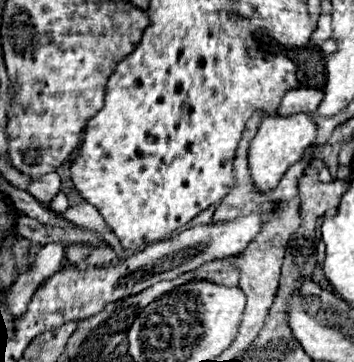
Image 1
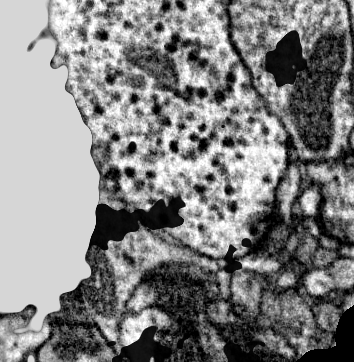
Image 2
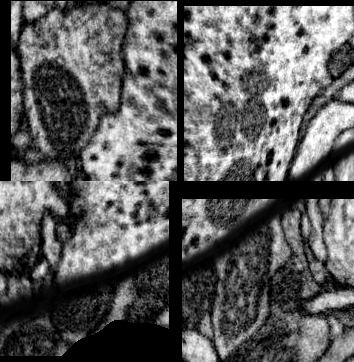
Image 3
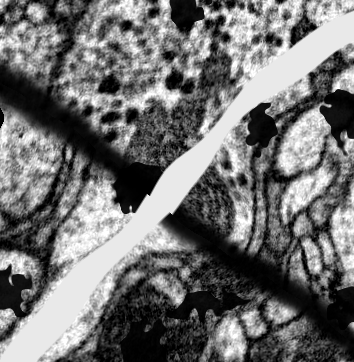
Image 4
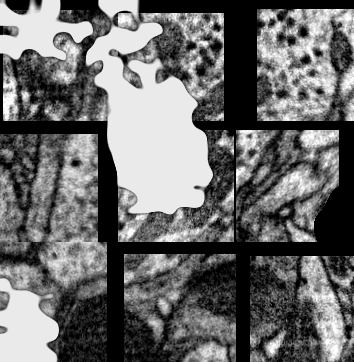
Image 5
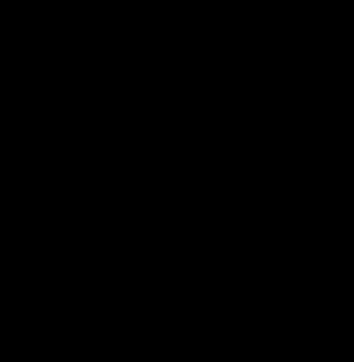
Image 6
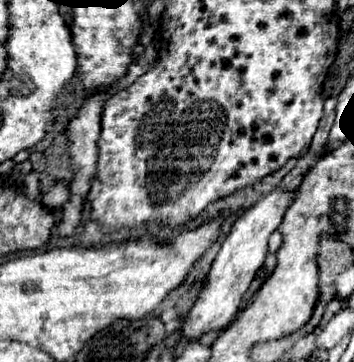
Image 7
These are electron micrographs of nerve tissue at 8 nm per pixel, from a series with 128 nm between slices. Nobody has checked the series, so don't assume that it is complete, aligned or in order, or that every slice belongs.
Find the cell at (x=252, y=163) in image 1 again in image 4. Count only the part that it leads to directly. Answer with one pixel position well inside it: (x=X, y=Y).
(x=301, y=149)

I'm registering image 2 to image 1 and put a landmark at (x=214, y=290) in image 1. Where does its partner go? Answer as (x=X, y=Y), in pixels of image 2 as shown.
(x=140, y=296)

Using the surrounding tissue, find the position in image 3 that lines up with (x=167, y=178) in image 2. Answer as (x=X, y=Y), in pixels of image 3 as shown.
(x=207, y=217)

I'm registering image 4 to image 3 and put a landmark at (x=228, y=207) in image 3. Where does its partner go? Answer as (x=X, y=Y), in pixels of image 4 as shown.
(x=200, y=204)

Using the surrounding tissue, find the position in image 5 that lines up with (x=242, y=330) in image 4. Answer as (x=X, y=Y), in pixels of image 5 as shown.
(x=230, y=348)

